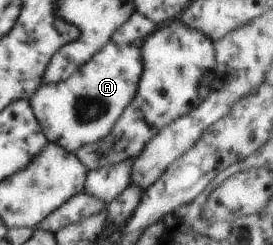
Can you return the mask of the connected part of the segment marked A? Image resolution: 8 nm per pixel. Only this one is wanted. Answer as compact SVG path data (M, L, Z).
M107 43L87 65L83 65L81 75L73 75L65 83L41 84L29 101L45 138L76 153L82 146L93 146L107 137L123 109L135 97L141 71L143 59L139 47Z

